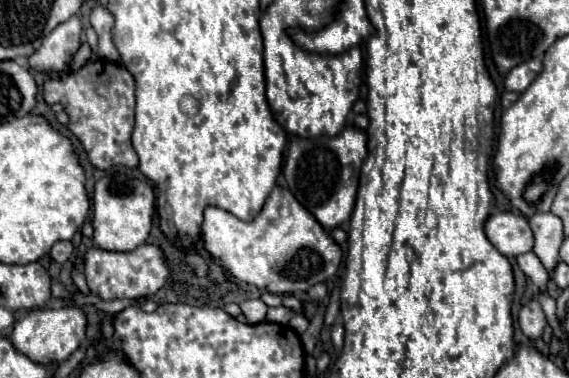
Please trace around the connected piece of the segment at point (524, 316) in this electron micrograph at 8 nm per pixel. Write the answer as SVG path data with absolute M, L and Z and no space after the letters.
M535 299L529 301L527 305L523 305L523 309L519 311L519 327L527 339L531 339L531 341L539 339L543 335L545 325L547 325L545 313Z

